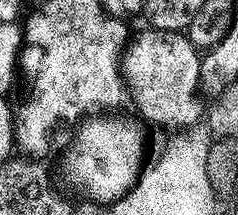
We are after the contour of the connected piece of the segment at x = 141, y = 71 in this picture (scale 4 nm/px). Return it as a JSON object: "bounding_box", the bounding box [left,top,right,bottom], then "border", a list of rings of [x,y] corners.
{"bounding_box":[119,30,202,123],"border":[[[144,30],[128,40],[119,59],[128,94],[131,99],[133,95],[137,102],[142,120],[150,119],[153,123],[189,123],[197,115],[202,56],[185,33]]]}

